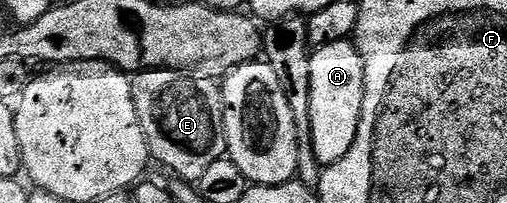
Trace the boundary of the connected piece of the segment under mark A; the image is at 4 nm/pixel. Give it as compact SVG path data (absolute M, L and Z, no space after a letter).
M353 41L337 42L319 46L311 53L312 104L310 123L312 124L312 152L322 167L336 164L352 148L356 132L360 128L360 108L364 96L364 64L360 52Z

